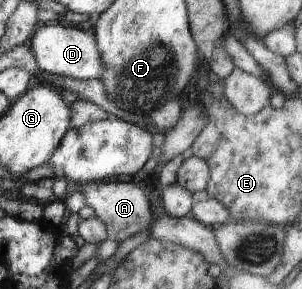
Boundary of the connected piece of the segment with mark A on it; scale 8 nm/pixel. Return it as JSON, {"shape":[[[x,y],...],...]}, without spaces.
{"shape":[[[112,181],[112,183],[90,182],[81,190],[85,197],[86,205],[92,207],[94,217],[100,218],[108,228],[108,237],[115,242],[122,243],[124,239],[149,229],[152,222],[150,201],[146,193],[136,185],[128,181]]]}

